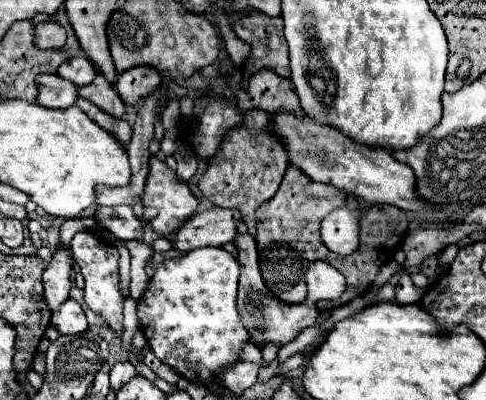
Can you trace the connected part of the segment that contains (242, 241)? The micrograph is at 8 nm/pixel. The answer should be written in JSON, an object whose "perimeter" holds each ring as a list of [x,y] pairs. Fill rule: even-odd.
{"perimeter":[[[238,234],[234,238],[234,244],[238,248],[238,262],[240,262],[240,286],[238,286],[238,310],[242,316],[242,322],[248,326],[250,338],[254,344],[268,344],[274,342],[278,346],[284,346],[292,342],[304,328],[316,324],[318,306],[312,302],[302,302],[298,306],[286,306],[284,302],[278,302],[278,298],[270,298],[266,284],[262,282],[262,274],[258,270],[258,250],[256,242],[250,234]]]}

